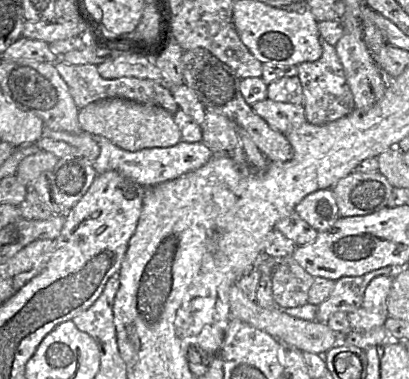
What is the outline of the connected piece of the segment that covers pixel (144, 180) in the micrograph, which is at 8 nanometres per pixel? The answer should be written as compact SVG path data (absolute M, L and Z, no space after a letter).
M93 135L93 138L100 148L98 157L92 162L97 174L116 171L142 187L152 187L197 170L213 156L212 151L203 142L189 143L181 140L176 145L166 148L145 148L130 152L119 148L102 136Z

